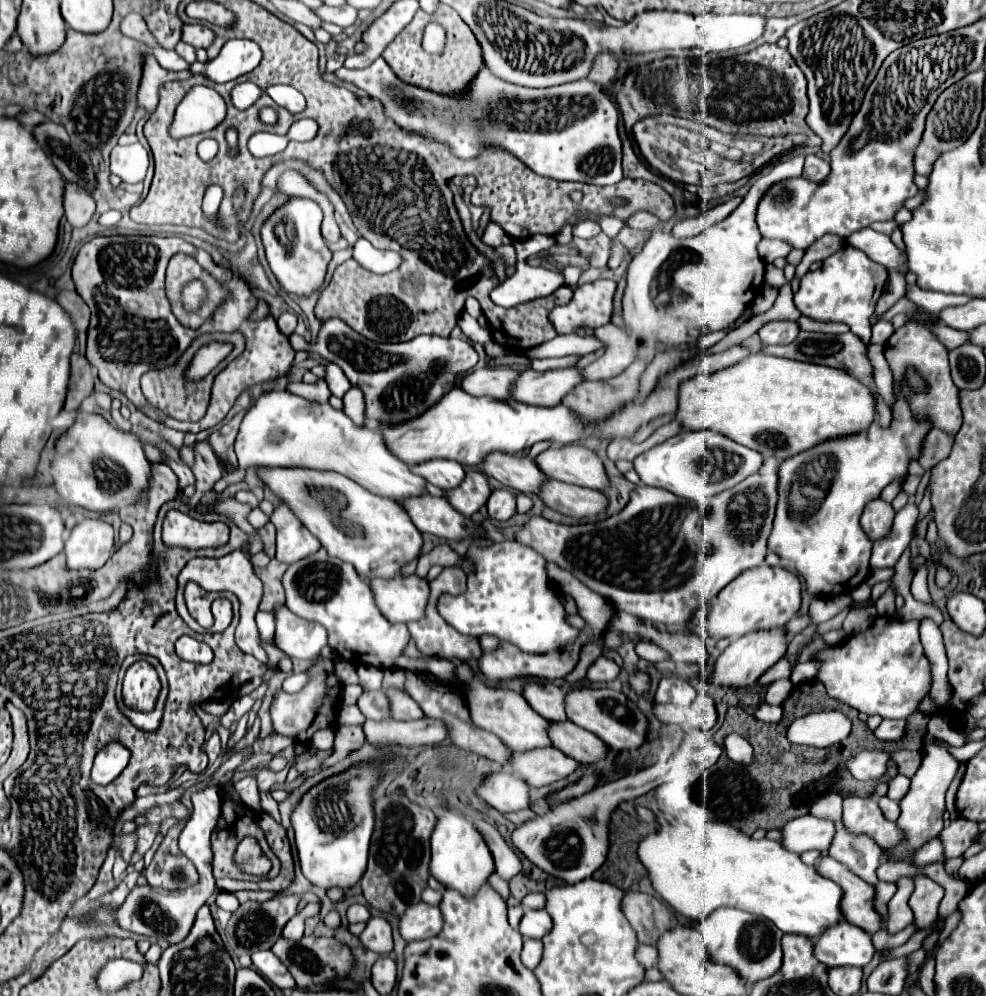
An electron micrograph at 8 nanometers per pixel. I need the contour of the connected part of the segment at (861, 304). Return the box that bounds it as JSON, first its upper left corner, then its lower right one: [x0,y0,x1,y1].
[794,246,888,344]

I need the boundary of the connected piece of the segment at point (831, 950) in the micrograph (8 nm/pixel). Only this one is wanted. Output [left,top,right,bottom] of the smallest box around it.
[814,922,876,968]

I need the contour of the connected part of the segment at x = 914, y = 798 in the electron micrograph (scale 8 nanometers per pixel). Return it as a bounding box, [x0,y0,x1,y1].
[884,744,960,862]

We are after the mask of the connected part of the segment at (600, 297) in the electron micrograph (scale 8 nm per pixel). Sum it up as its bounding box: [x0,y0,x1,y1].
[550,278,616,334]

